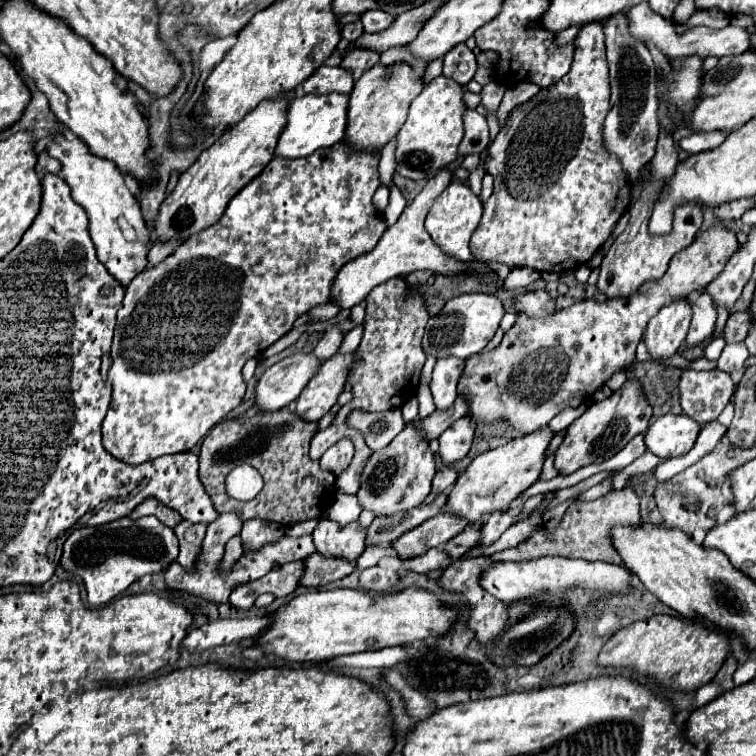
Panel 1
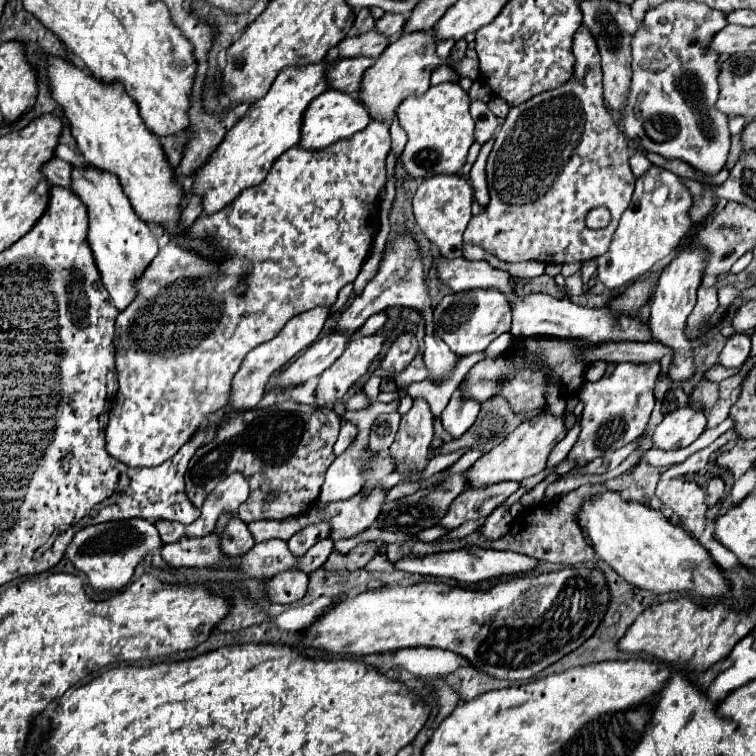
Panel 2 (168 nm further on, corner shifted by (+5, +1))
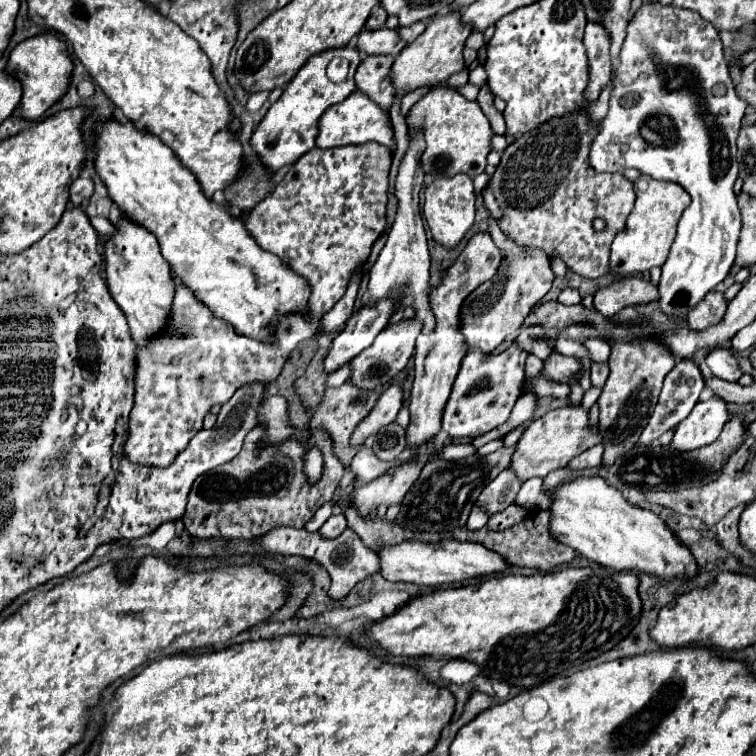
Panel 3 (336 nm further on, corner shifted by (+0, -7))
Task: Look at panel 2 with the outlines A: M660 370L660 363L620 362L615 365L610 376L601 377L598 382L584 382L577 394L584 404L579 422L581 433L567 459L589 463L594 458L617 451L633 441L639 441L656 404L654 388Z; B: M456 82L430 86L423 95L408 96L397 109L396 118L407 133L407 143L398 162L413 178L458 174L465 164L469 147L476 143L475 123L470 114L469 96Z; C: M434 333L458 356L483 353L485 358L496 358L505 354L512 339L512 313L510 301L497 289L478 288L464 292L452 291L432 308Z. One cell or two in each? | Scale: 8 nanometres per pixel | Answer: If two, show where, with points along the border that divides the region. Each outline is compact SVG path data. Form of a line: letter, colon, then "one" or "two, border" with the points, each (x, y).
A: one
B: one
C: two, border (509, 331), (503, 331), (495, 337), (485, 350)

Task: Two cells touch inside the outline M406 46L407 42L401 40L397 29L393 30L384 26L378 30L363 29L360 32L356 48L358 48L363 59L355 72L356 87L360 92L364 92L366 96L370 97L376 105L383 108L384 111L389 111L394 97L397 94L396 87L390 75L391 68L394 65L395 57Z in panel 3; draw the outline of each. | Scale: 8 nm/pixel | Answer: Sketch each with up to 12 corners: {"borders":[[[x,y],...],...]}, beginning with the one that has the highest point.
{"borders":[[[386,26],[363,29],[356,44],[362,56],[397,57],[407,42]],[[365,55],[357,89],[384,111],[397,94],[390,75],[395,56]]]}

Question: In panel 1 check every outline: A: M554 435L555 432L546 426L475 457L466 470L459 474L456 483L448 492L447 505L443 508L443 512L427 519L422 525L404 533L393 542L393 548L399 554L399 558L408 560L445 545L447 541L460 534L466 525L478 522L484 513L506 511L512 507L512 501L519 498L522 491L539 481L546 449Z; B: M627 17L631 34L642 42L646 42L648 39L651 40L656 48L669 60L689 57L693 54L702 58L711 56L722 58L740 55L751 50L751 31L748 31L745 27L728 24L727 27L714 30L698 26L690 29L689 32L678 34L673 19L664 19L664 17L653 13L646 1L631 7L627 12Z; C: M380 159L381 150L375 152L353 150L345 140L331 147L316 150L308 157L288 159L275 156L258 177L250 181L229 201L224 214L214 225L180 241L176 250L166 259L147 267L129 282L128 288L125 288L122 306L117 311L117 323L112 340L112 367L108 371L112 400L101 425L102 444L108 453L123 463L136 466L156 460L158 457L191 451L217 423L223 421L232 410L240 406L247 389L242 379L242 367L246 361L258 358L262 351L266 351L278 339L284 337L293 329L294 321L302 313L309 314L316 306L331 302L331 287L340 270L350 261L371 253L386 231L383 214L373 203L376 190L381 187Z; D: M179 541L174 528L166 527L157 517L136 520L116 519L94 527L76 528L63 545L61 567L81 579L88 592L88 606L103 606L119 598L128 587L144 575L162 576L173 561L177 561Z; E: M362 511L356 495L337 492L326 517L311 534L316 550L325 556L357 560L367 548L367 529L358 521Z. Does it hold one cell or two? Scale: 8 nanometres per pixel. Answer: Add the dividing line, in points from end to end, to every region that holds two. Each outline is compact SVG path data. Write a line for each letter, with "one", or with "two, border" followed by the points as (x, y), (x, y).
A: two, border (443, 512), (452, 512), (457, 516), (466, 517), (471, 522)
B: one
C: one
D: one
E: two, border (325, 517), (335, 520), (339, 524), (346, 524), (357, 520)

